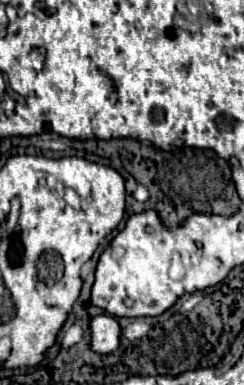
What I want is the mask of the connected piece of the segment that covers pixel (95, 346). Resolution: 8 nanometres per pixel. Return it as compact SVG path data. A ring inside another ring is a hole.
M100 314L90 320L90 350L96 354L110 354L118 348L120 342L120 326L118 320Z

